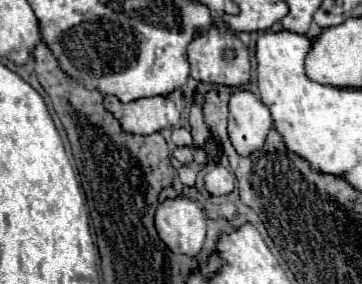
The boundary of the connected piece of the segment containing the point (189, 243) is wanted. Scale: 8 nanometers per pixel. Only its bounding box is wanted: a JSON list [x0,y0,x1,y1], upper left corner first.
[154,196,205,256]

